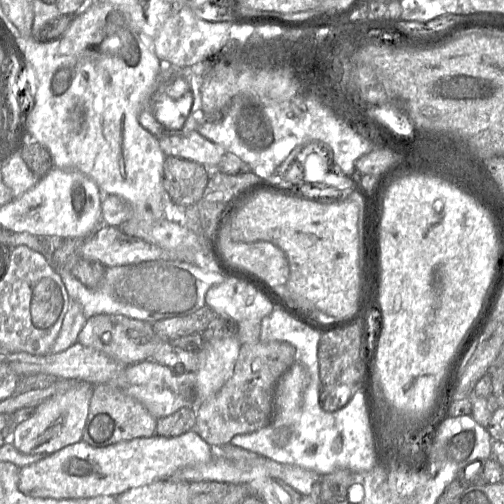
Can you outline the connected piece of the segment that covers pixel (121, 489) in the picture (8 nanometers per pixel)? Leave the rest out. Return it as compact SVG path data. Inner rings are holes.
M195 431L180 436L135 438L106 447L94 447L84 441L66 446L45 458L20 468L19 490L31 497L54 499L118 496L135 487L172 476L181 468L209 462L216 450Z

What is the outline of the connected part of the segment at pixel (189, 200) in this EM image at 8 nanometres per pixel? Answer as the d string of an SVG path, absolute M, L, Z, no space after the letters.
M167 156L162 168L163 187L171 201L182 208L200 201L210 176L201 164L174 156Z

